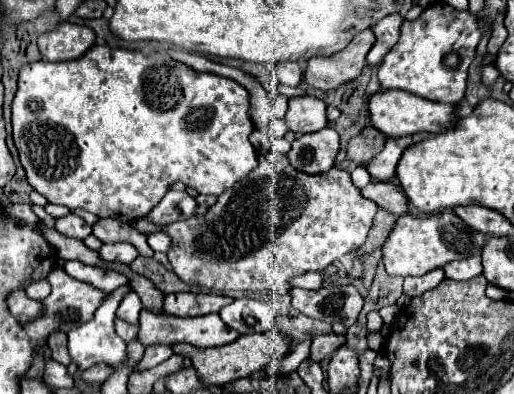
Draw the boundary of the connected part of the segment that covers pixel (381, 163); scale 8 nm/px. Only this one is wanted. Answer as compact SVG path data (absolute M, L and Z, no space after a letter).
M412 134L412 136L404 136L404 138L390 138L386 144L384 144L384 150L378 154L378 158L374 158L372 162L372 176L378 178L378 180L388 180L394 176L394 170L396 170L396 164L402 156L402 152L414 144L414 142L420 142L424 138L428 138L430 134Z

